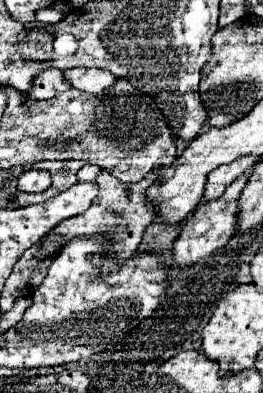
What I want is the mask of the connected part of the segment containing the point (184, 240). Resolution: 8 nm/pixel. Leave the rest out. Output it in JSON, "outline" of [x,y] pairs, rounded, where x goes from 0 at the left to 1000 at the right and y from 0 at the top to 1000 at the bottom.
{"outline":[[[939,445],[894,455],[878,466],[878,476],[863,476],[863,486],[833,506],[757,522],[734,537],[734,547],[703,557],[696,588],[658,613],[658,634],[650,634],[650,649],[658,649],[665,669],[681,669],[688,679],[696,674],[741,674],[741,664],[764,664],[764,659],[795,654],[810,639],[840,634],[878,608],[878,598],[894,588],[894,562],[901,562],[901,506],[909,506],[932,466],[939,466]]]}

